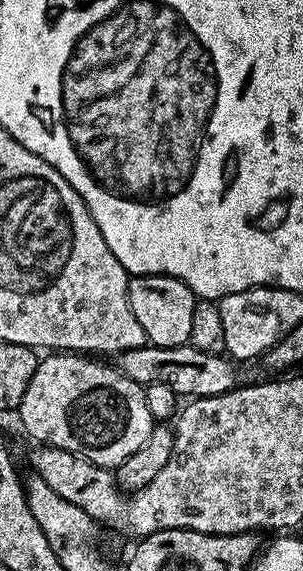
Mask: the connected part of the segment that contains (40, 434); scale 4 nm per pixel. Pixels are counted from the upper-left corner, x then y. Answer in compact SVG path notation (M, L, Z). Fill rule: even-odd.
M69 351L42 356L37 362L35 375L31 375L27 395L23 395L19 416L22 427L34 437L34 442L71 451L96 465L116 467L135 455L135 451L139 451L139 447L149 441L155 422L151 411L147 411L147 399L142 385L124 377L120 368L113 366L112 369L97 361L100 360L74 355Z

